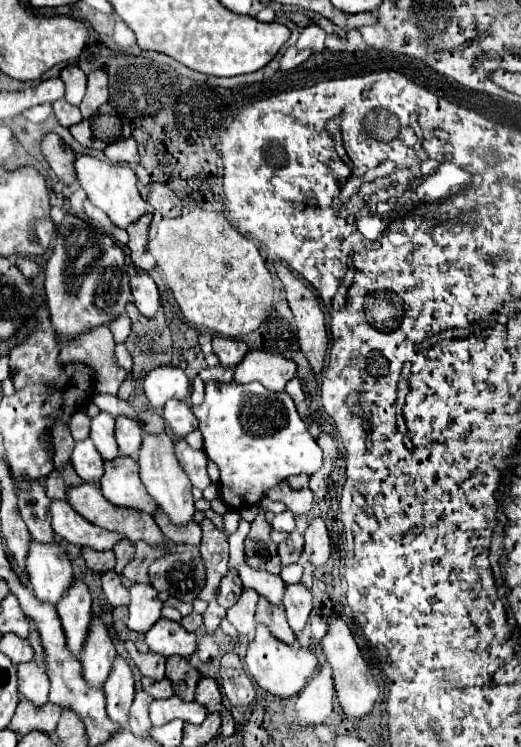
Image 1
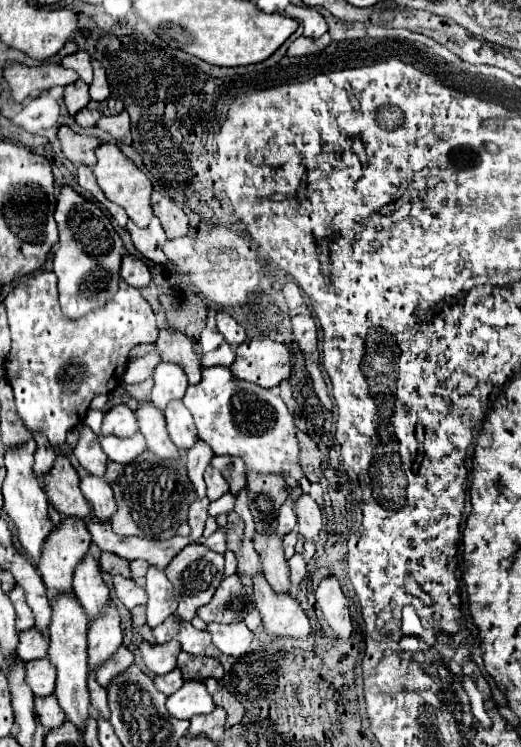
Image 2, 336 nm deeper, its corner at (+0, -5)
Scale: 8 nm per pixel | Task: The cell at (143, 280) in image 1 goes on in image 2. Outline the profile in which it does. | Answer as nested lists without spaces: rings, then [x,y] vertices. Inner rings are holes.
[[[124,256],[122,258],[122,270],[120,270],[120,274],[122,274],[126,284],[130,284],[130,286],[134,286],[138,290],[144,290],[150,284],[150,270],[138,258]]]

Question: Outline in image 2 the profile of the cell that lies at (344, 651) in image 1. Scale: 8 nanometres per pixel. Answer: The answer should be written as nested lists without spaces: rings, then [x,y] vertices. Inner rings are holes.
[[[334,576],[324,578],[320,586],[314,592],[316,602],[322,610],[322,616],[326,618],[328,626],[336,634],[336,638],[348,640],[352,634],[352,622],[350,622],[350,612],[346,606],[346,596],[342,594],[342,588]]]

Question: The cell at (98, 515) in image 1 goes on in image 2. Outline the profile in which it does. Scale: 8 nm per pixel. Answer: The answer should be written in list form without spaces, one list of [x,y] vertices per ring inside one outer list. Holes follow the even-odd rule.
[[[58,456],[52,470],[44,478],[48,502],[64,516],[96,520],[94,512],[90,512],[90,504],[86,504],[86,498],[78,488],[78,482],[80,478],[72,468],[68,456]]]

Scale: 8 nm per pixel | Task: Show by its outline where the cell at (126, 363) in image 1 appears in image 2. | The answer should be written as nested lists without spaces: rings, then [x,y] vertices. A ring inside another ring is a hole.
[[[162,330],[158,334],[158,340],[154,342],[156,352],[160,354],[162,362],[174,362],[180,364],[182,370],[186,372],[190,384],[200,382],[200,360],[198,356],[194,358],[194,348],[192,342],[184,334],[172,334]]]

